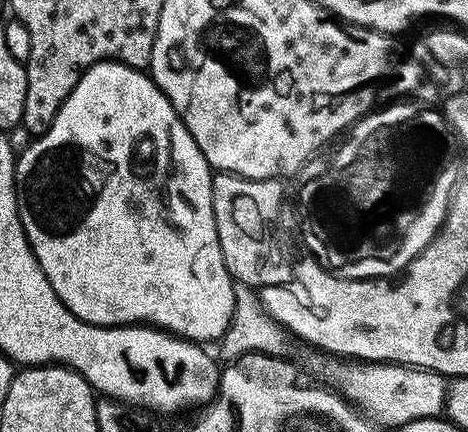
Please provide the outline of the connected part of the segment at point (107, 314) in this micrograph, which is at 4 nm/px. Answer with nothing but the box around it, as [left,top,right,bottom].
[16,61,237,345]

